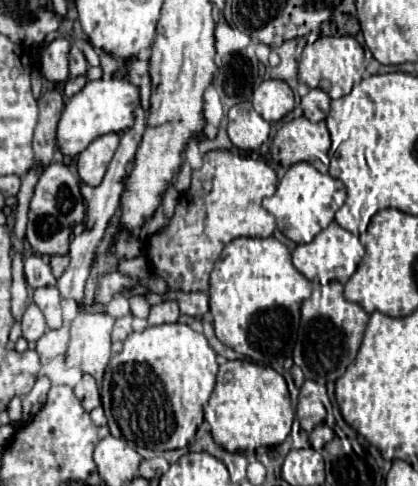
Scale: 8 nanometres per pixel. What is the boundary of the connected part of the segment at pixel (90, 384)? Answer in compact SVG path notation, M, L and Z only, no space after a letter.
M82 375L82 381L74 387L74 393L86 411L100 407L100 393L96 389L96 381L92 379L92 375Z

